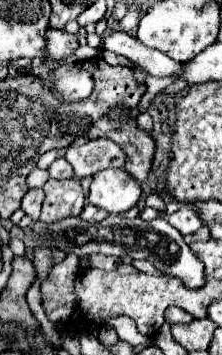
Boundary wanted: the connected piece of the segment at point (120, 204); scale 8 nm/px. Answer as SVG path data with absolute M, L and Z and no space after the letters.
M107 168L93 174L89 186L89 202L111 214L127 212L137 204L141 186L131 174L121 168Z

